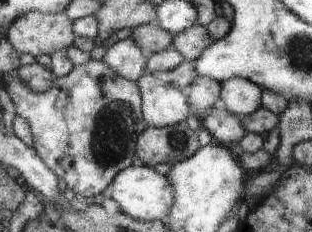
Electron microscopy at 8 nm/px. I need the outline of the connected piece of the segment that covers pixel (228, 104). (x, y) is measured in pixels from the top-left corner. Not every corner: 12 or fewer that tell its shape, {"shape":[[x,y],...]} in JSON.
{"shape":[[245,78],[222,82],[221,100],[240,118],[261,107],[263,89]]}

